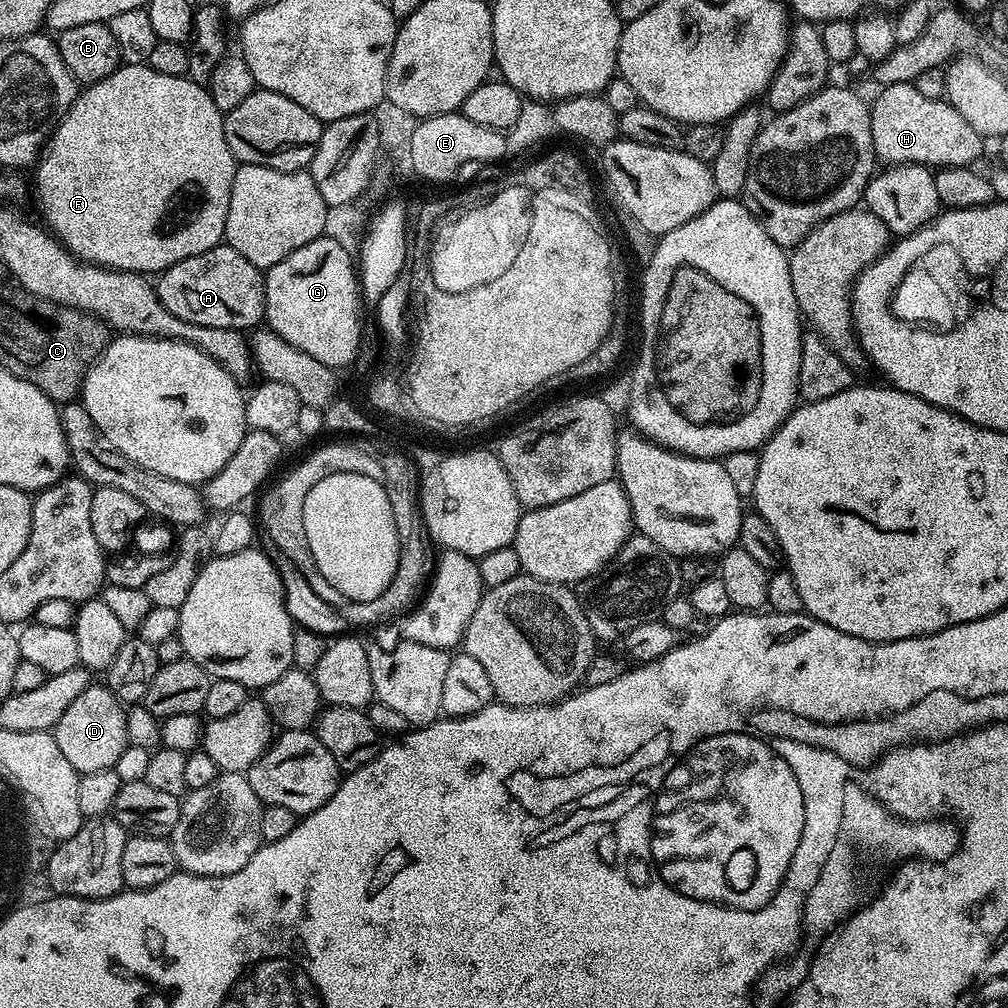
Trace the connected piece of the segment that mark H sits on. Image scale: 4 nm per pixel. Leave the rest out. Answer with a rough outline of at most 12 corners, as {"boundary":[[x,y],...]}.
{"boundary":[[890,84],[871,101],[877,161],[975,165],[985,137],[947,99]]}

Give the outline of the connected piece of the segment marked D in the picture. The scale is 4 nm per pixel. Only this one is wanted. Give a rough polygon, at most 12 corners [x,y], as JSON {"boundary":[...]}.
{"boundary":[[89,686],[54,735],[76,772],[116,767],[129,745],[125,705]]}

